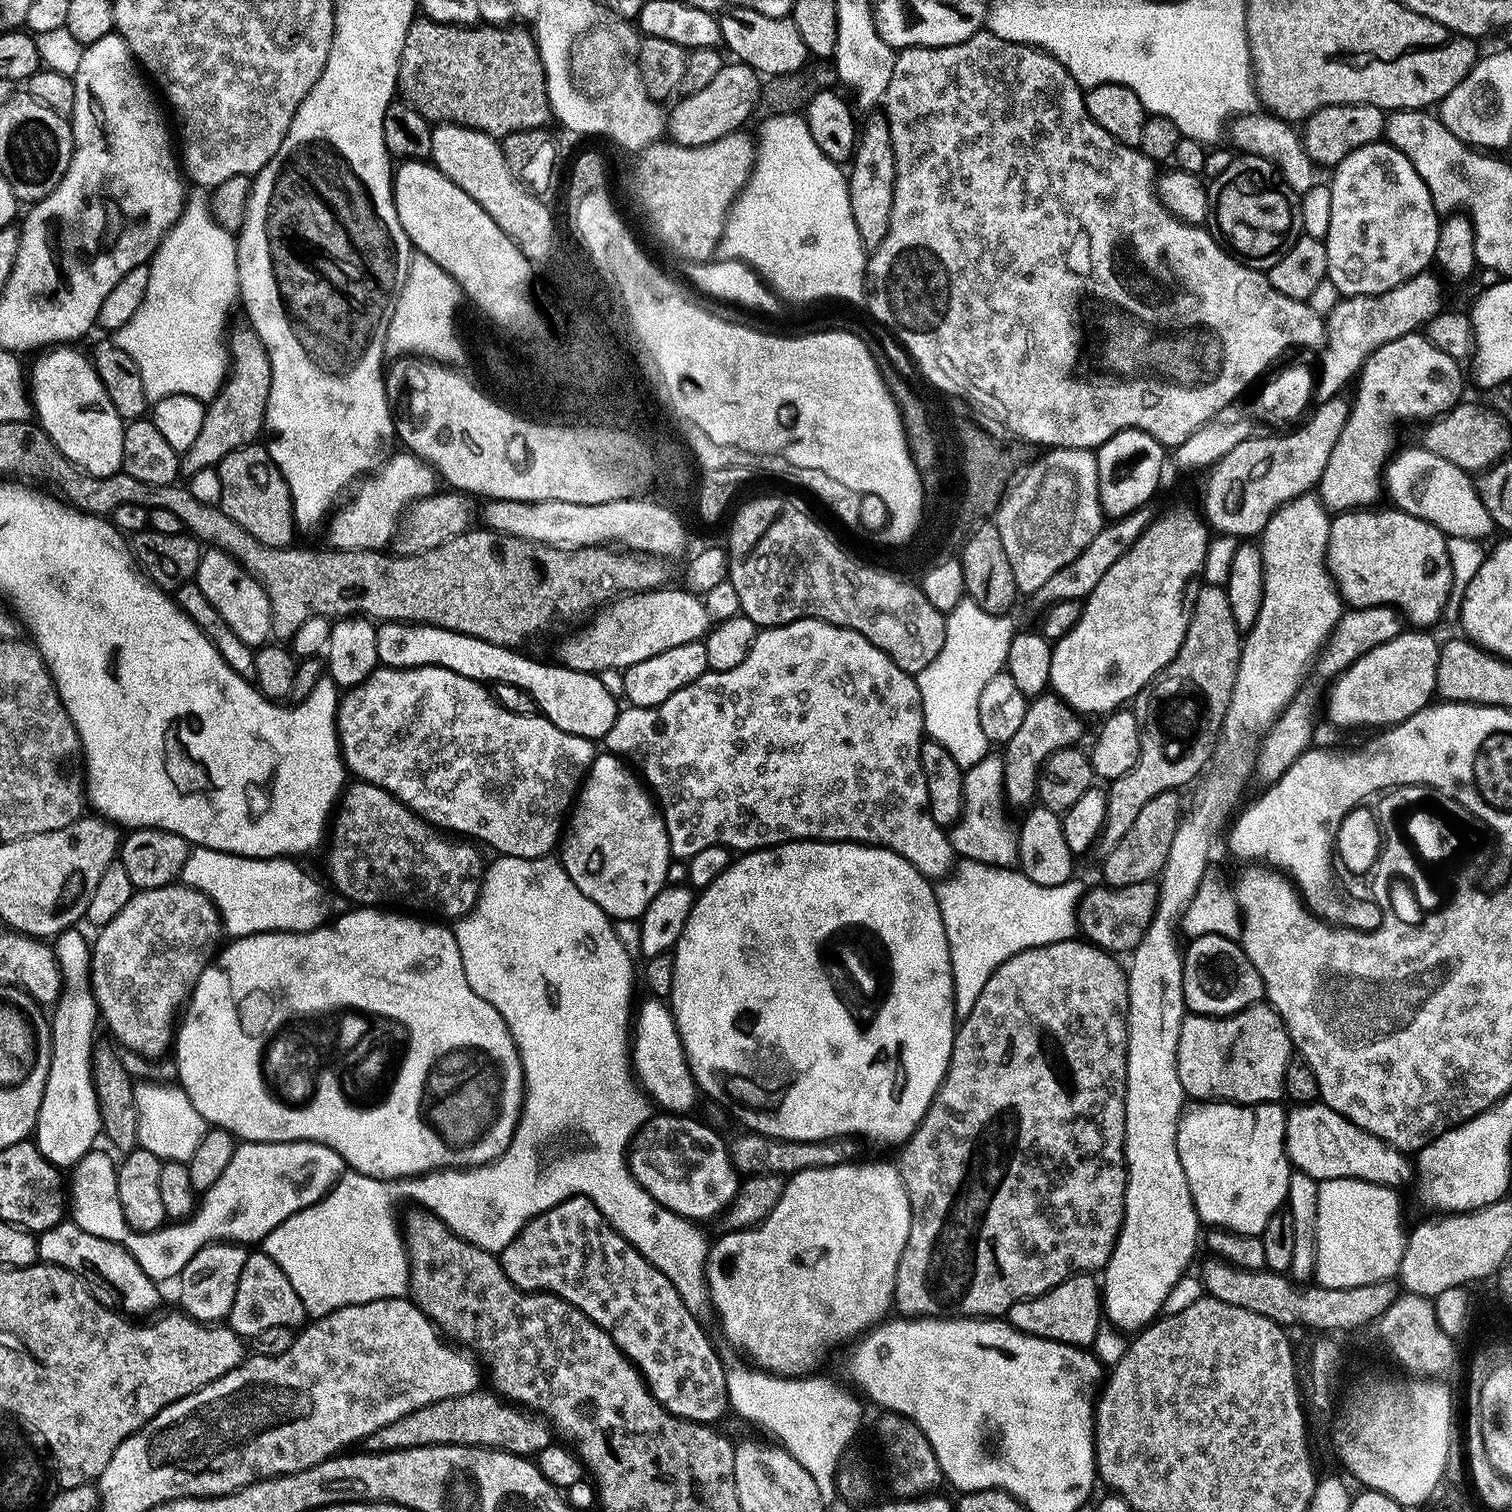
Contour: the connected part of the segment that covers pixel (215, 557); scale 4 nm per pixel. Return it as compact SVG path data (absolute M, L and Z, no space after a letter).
M208 550L201 555L195 584L206 594L210 606L222 614L226 626L246 642L253 650L259 650L273 639L270 598L264 587L232 556L217 550Z

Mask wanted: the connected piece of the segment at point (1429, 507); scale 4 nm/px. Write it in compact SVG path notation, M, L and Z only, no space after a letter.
M1416 446L1410 450L1399 451L1385 469L1385 489L1388 498L1395 503L1395 509L1410 514L1411 517L1422 518L1430 522L1447 537L1483 541L1496 527L1485 503L1480 498L1479 487L1475 479L1454 466L1444 458L1438 458L1432 451L1426 451L1422 446Z

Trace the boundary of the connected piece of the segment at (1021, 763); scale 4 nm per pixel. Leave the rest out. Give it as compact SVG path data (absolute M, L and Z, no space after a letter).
M1047 692L1029 705L1021 729L1005 745L1006 754L1004 753L1002 758L1005 766L1006 799L1011 807L1029 807L1037 799L1040 769L1053 754L1062 749L1075 747L1080 742L1078 740L1084 732L1081 723L1081 717L1055 693Z

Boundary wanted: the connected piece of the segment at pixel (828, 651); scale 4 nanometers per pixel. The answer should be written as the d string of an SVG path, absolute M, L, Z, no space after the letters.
M799 620L782 628L763 629L750 650L750 658L746 658L738 670L709 670L698 682L678 690L674 698L657 708L625 707L618 722L614 722L614 730L610 730L606 747L611 755L635 765L647 787L654 793L668 827L672 855L677 861L689 862L710 847L724 847L736 854L747 854L797 842L867 844L890 849L914 865L929 880L940 882L953 871L958 857L952 848L949 833L936 825L931 817L930 791L927 790L922 768L925 741L923 702L917 677L901 670L886 653L878 650L878 646L854 630L839 628L821 620Z

